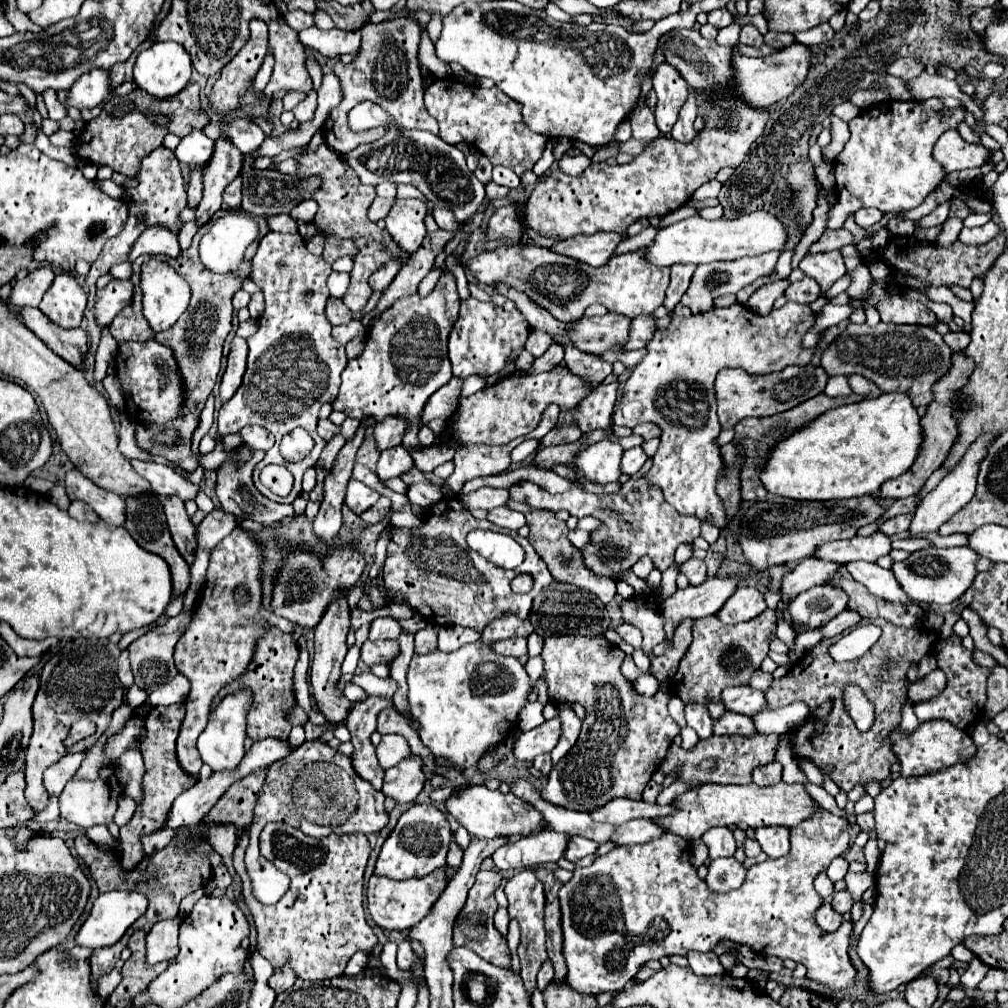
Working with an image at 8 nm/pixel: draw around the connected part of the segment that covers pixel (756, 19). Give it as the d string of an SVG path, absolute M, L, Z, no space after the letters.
M758 14L755 16L751 15L744 15L744 16L734 16L734 22L738 23L739 25L754 25L759 32L764 35L768 31L768 24L766 19L764 18L763 14Z

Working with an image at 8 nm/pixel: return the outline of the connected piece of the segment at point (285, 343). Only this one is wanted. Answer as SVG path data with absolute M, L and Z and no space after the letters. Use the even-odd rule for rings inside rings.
M269 231L259 241L259 249L257 249L255 257L249 261L249 265L251 265L251 275L249 277L265 293L265 311L259 317L259 329L257 329L257 333L251 335L251 337L247 337L249 359L247 359L247 373L243 375L243 385L237 389L237 393L231 397L231 401L223 403L223 407L219 409L219 435L239 431L239 429L243 429L247 425L261 425L267 431L271 431L275 435L275 447L267 451L267 457L263 457L263 461L259 465L255 465L255 469L253 469L253 481L255 481L255 487L259 489L259 493L263 493L267 499L277 501L277 503L293 503L293 499L301 493L303 473L317 463L323 447L327 445L327 441L323 441L317 435L317 417L319 417L321 405L323 403L333 403L335 397L339 395L341 371L347 365L345 347L333 339L333 335L331 335L331 323L325 317L325 301L329 299L329 289L327 289L325 281L327 281L327 277L331 273L331 265L325 263L323 257L309 253L301 235L297 235L297 233L295 235L283 235L283 233L273 233L273 231ZM307 291L313 293L313 297L309 301L305 301L305 293ZM295 427L307 429L307 433L315 441L315 449L302 461L289 463L289 461L285 461L281 457L279 443L281 443L281 437L285 433L293 431ZM269 463L281 463L281 465L285 465L293 473L295 487L293 487L293 491L287 497L277 497L275 493L271 493L267 487L261 485L259 473Z

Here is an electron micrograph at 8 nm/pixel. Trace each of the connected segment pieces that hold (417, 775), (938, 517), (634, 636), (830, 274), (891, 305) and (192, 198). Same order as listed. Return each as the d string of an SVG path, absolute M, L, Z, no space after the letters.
M413 755L385 771L385 781L381 791L395 803L411 803L423 789L425 781L427 777L421 771L421 759Z
M981 435L965 453L965 457L961 459L961 463L949 473L943 477L943 481L931 491L927 493L921 503L917 505L917 511L915 511L915 517L913 517L913 523L909 527L909 533L911 533L911 539L915 537L925 537L929 533L935 533L945 521L949 521L953 517L953 513L961 511L973 497L975 493L975 485L977 485L977 471L979 471L979 463L983 461L983 457L987 455L987 445L993 443L993 435Z
M623 623L623 625L619 625L617 633L623 637L623 641L627 641L629 645L633 645L635 649L641 649L641 641L643 641L643 635L639 633L639 629L635 629L635 627L631 627L631 625Z
M839 251L805 255L805 257L801 259L799 267L805 271L807 277L813 277L813 279L821 285L821 291L823 291L823 293L825 293L827 289L831 289L831 285L847 273L845 263L843 263L843 257L841 257Z
M901 295L885 299L877 305L881 321L885 323L917 323L917 325L935 325L937 317L923 309L919 303L907 303Z
M201 169L191 173L189 185L187 185L187 195L189 195L189 207L197 207L201 201L201 193L203 193L203 185L201 185Z

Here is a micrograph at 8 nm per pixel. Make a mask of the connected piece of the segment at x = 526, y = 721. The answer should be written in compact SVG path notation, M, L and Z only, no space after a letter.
M539 703L539 705L527 705L525 709L523 709L523 713L521 713L521 729L525 729L525 731L529 731L529 729L533 729L533 727L537 727L539 723L543 723L545 721L545 717L543 717L543 705Z

